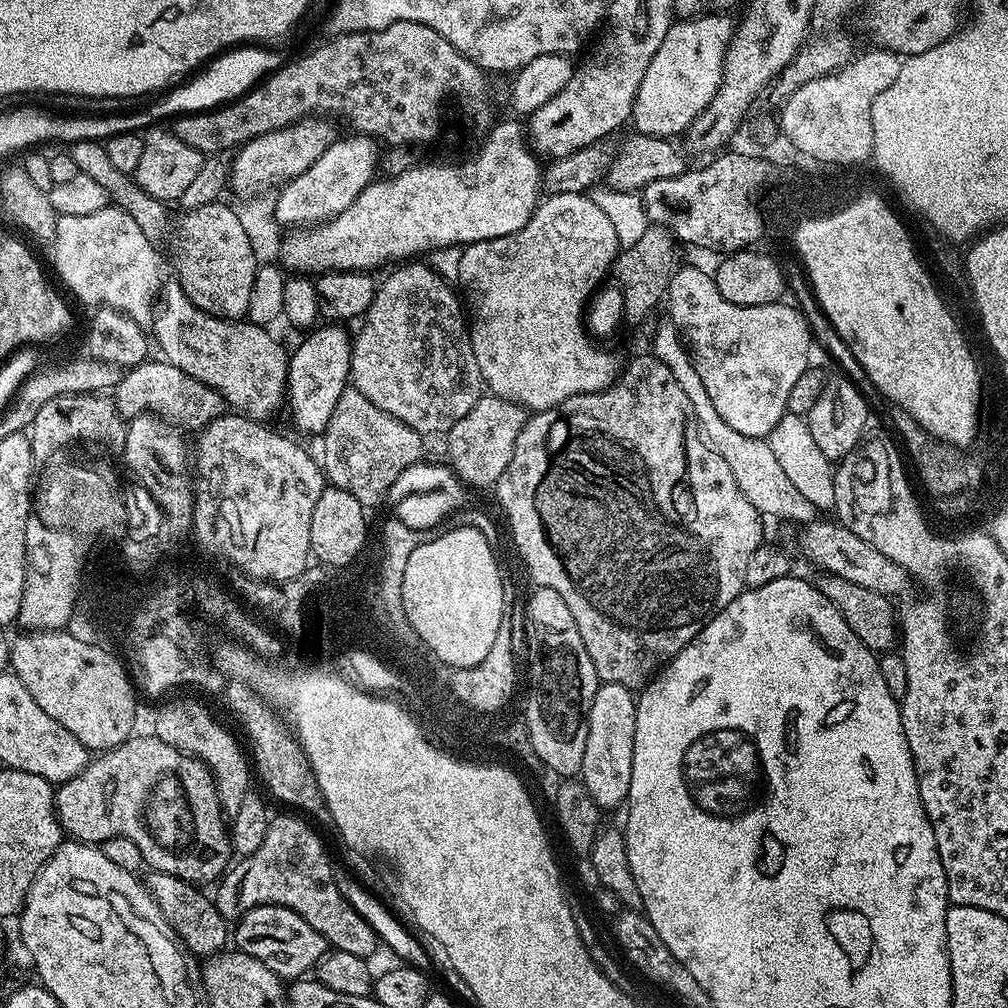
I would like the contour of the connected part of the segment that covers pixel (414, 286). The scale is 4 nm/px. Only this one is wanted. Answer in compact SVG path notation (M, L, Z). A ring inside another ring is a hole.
M420 262L401 263L391 269L393 272L384 281L379 281L374 302L370 302L362 317L364 325L361 326L360 333L355 333L352 342L350 384L366 394L366 398L370 398L370 402L374 402L378 410L386 410L386 414L398 418L398 422L406 422L406 426L414 431L421 434L446 434L454 426L454 422L466 418L466 414L470 414L474 407L474 402L480 400L482 381L478 358L474 354L470 324L466 319L461 297L460 300L456 297L457 289L449 281L443 280L432 269L431 263L416 263Z

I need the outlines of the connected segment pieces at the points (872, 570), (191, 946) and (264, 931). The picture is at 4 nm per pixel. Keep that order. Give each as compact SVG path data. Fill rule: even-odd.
M818 518L807 523L803 530L802 546L805 552L823 567L821 569L825 573L855 582L858 586L874 590L875 593L881 593L889 598L902 593L909 584L911 586L912 578L904 568L898 566L896 562L891 562L890 558L880 554L868 542L863 542L862 538L858 538L853 531L839 521L830 522Z
M149 871L148 877L143 877L142 884L149 897L160 907L160 912L172 923L171 931L182 941L183 947L193 957L207 958L217 955L229 947L230 924L215 906L213 897L207 891L201 890L195 884L187 884L177 876L165 872Z
M273 904L258 906L235 921L234 944L239 951L250 954L250 958L258 958L262 966L274 970L276 976L288 982L307 977L330 948L328 939L314 930L306 918Z

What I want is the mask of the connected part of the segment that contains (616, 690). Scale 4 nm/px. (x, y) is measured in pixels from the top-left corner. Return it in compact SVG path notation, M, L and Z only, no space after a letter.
M601 683L594 694L594 702L588 715L588 733L586 734L586 754L582 754L582 766L578 773L586 790L590 790L590 798L601 810L616 808L625 803L630 790L630 774L634 774L634 722L636 721L636 701L633 689L621 684Z

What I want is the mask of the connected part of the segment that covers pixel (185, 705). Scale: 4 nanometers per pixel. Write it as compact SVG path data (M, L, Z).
M169 699L164 709L156 716L154 735L162 742L177 748L179 752L186 752L190 756L202 761L212 771L216 780L216 789L221 808L234 813L242 806L242 800L250 791L248 772L250 776L250 760L240 749L240 744L219 724L212 720L212 716L196 700Z

